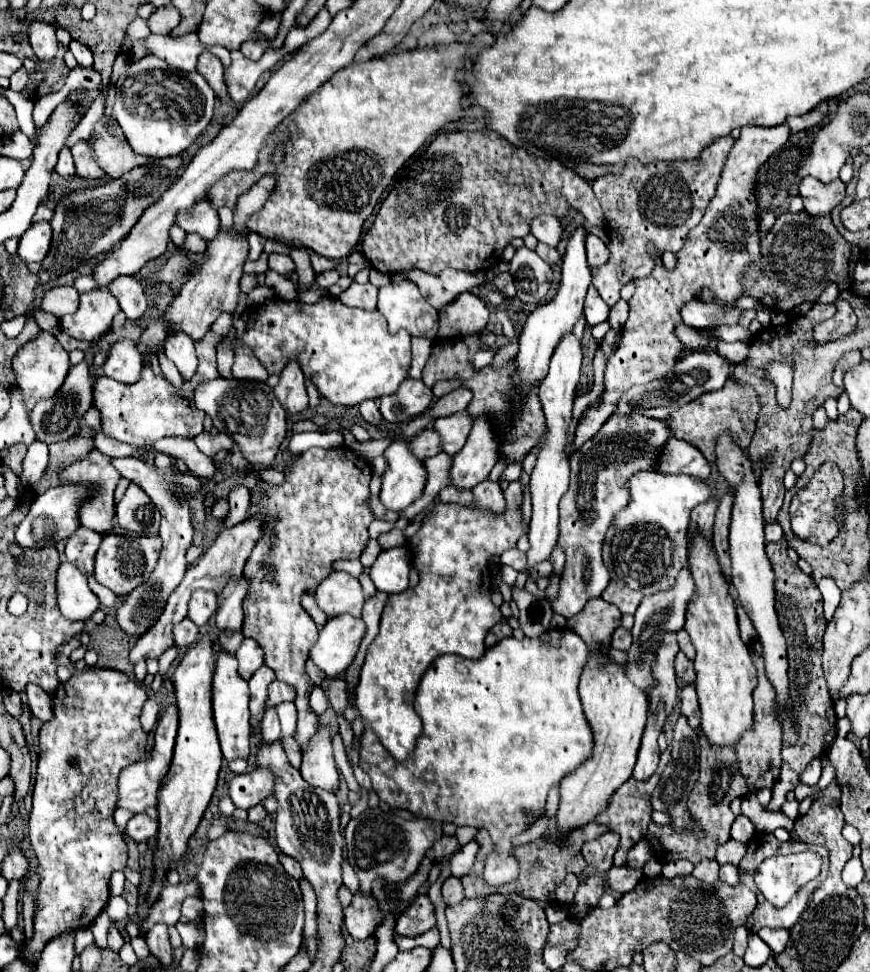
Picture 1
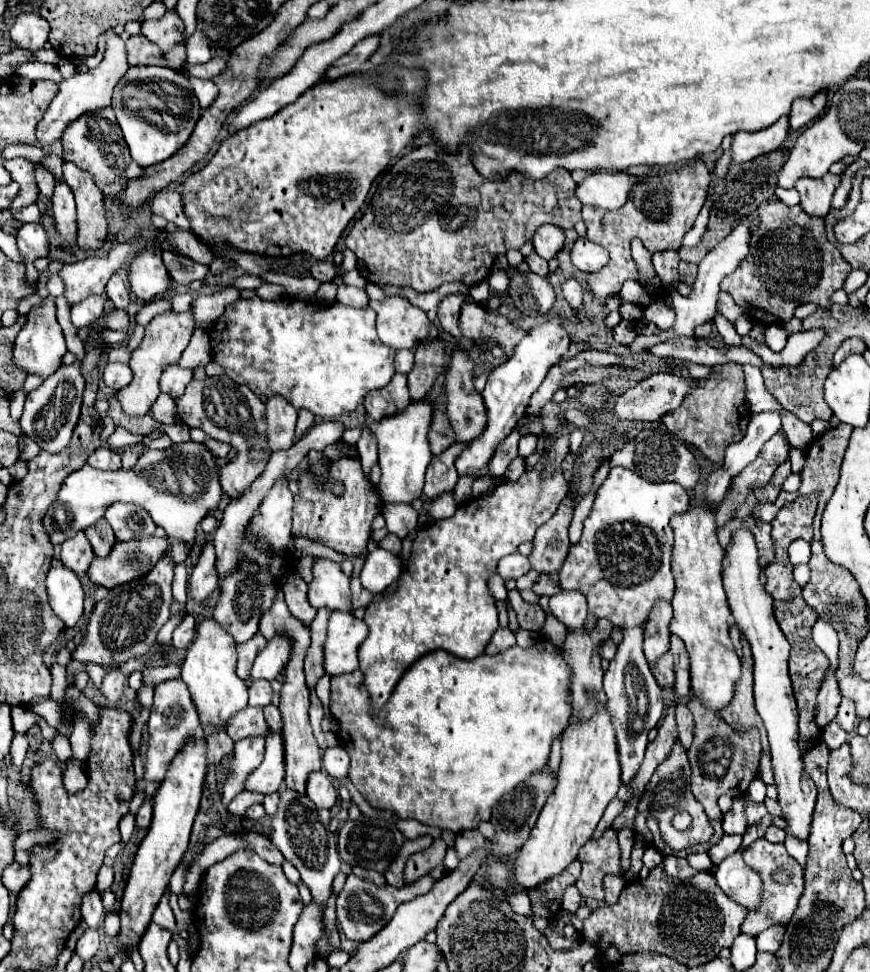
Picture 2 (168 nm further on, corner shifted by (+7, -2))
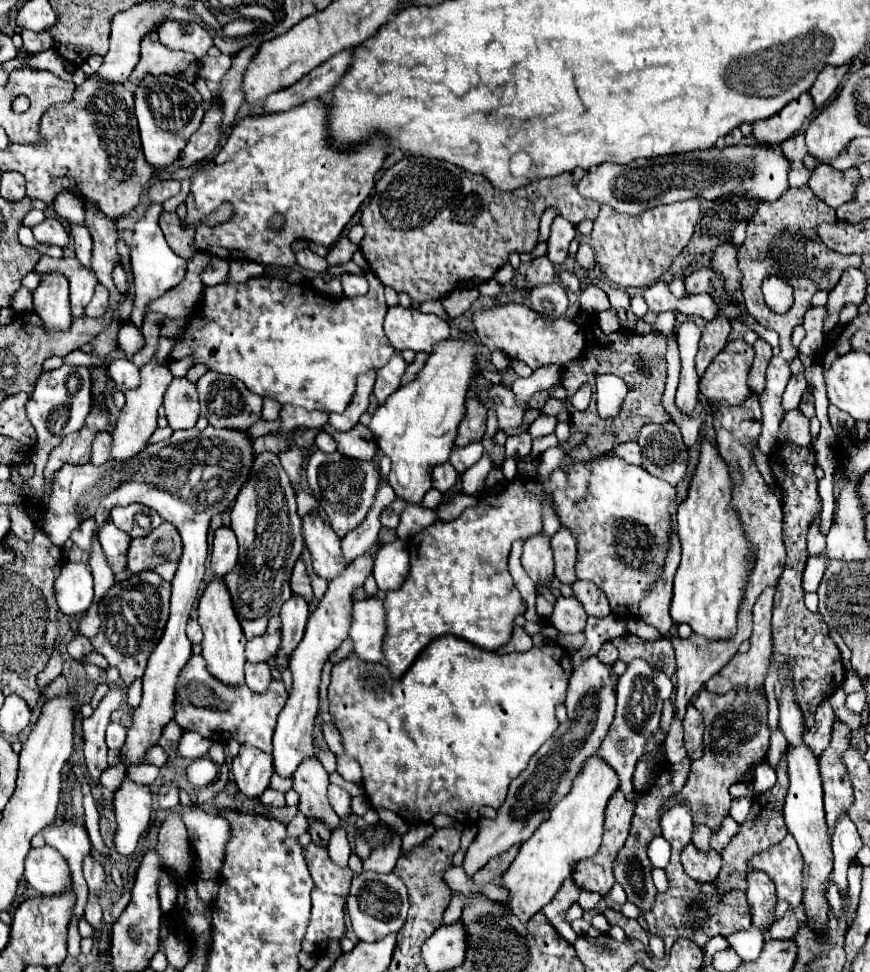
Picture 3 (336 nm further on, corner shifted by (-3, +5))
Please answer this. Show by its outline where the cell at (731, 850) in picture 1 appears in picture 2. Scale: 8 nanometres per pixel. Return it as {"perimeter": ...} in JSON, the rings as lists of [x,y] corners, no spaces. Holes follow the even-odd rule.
{"perimeter":[[[724,835],[724,837],[708,851],[708,855],[710,855],[712,863],[718,865],[718,863],[722,863],[726,857],[734,855],[740,847],[742,847],[742,835]]]}

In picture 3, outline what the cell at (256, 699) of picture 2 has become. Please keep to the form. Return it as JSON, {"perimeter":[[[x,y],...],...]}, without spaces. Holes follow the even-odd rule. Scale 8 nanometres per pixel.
{"perimeter":[[[246,662],[246,686],[252,692],[266,690],[270,680],[272,680],[272,676],[270,676],[270,668],[268,668],[266,662],[260,662],[260,664]]]}

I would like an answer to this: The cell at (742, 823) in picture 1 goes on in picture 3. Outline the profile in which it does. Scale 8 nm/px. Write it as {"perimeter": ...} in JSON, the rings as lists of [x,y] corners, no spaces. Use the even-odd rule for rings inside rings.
{"perimeter":[[[736,798],[736,800],[732,802],[732,806],[730,806],[730,816],[732,816],[738,824],[742,824],[742,822],[746,820],[746,816],[748,816],[750,804],[752,804],[750,798]]]}

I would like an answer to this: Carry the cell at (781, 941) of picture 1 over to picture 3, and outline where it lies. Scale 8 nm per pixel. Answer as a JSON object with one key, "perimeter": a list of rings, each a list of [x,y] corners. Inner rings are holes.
{"perimeter":[[[786,910],[786,914],[774,922],[774,926],[770,928],[770,938],[774,940],[790,940],[794,938],[798,930],[798,916],[794,914],[794,910]]]}

